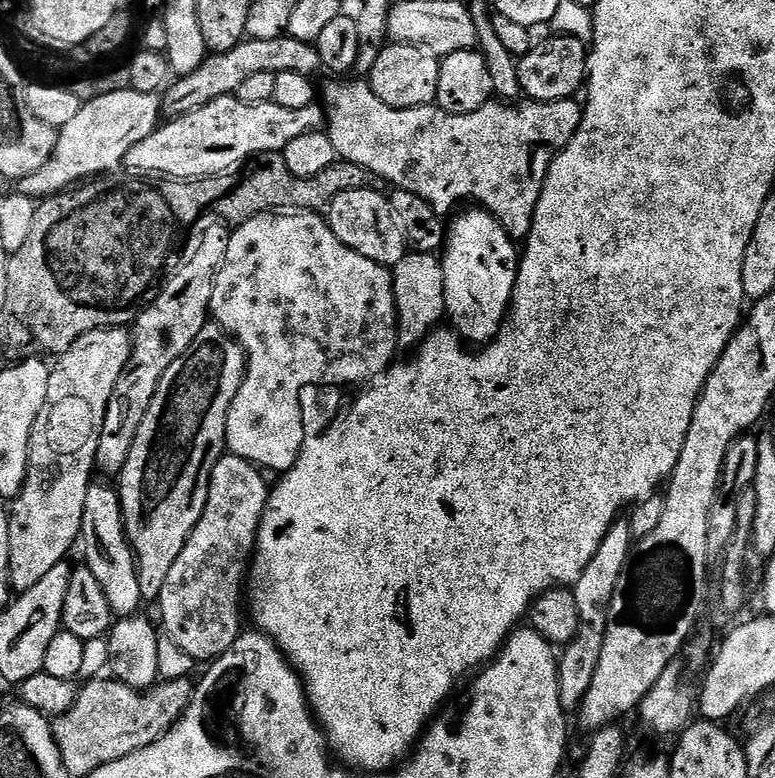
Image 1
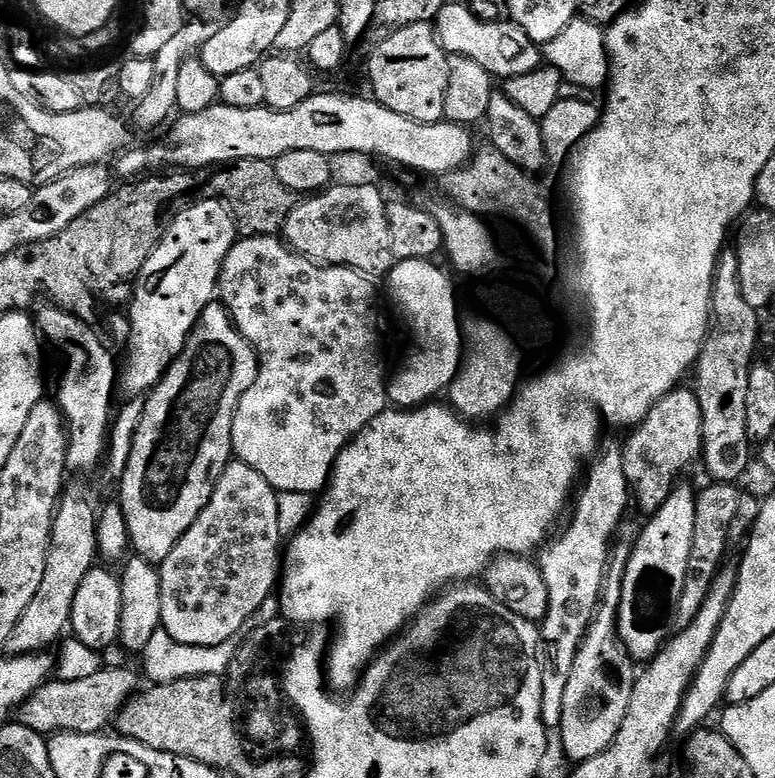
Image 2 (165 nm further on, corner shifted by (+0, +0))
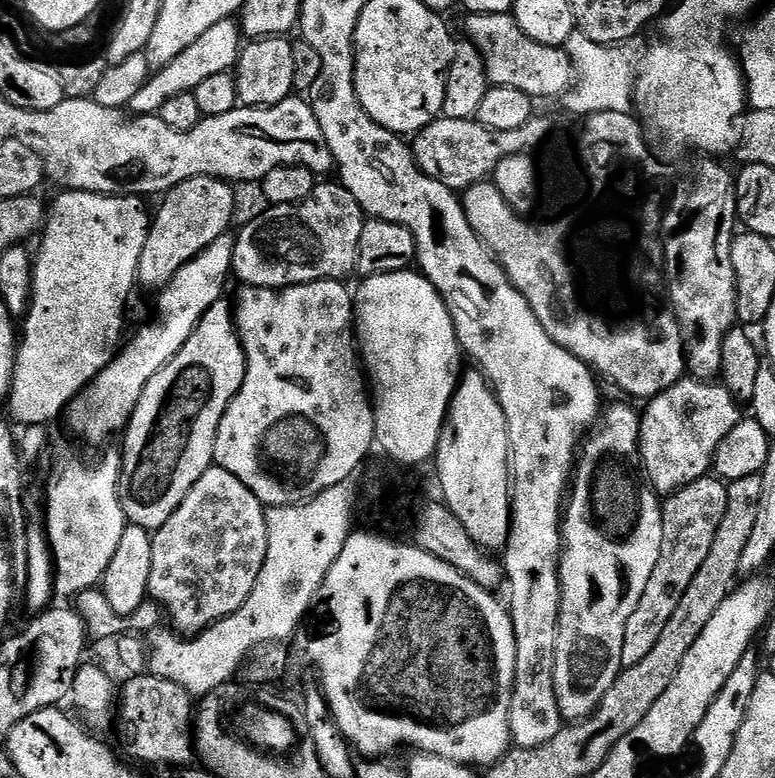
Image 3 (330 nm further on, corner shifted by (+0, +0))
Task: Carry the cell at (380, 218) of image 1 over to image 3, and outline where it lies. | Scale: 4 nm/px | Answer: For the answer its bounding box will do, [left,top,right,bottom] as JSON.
[232,182,366,289]

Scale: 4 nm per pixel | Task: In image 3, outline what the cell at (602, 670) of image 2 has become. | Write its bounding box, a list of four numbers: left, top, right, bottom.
[554,404,662,722]

